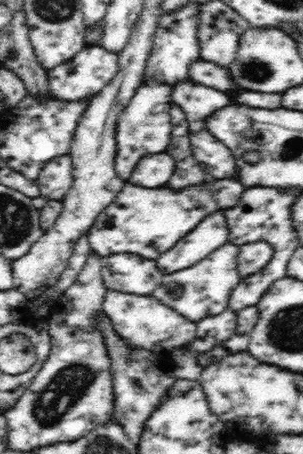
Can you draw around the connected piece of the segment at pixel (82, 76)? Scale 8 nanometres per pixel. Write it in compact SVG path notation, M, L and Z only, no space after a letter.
M98 45L85 47L68 63L60 64L60 67L47 72L48 88L51 95L68 103L80 103L92 99L114 78L118 68L118 58L120 58L120 54L110 52Z

